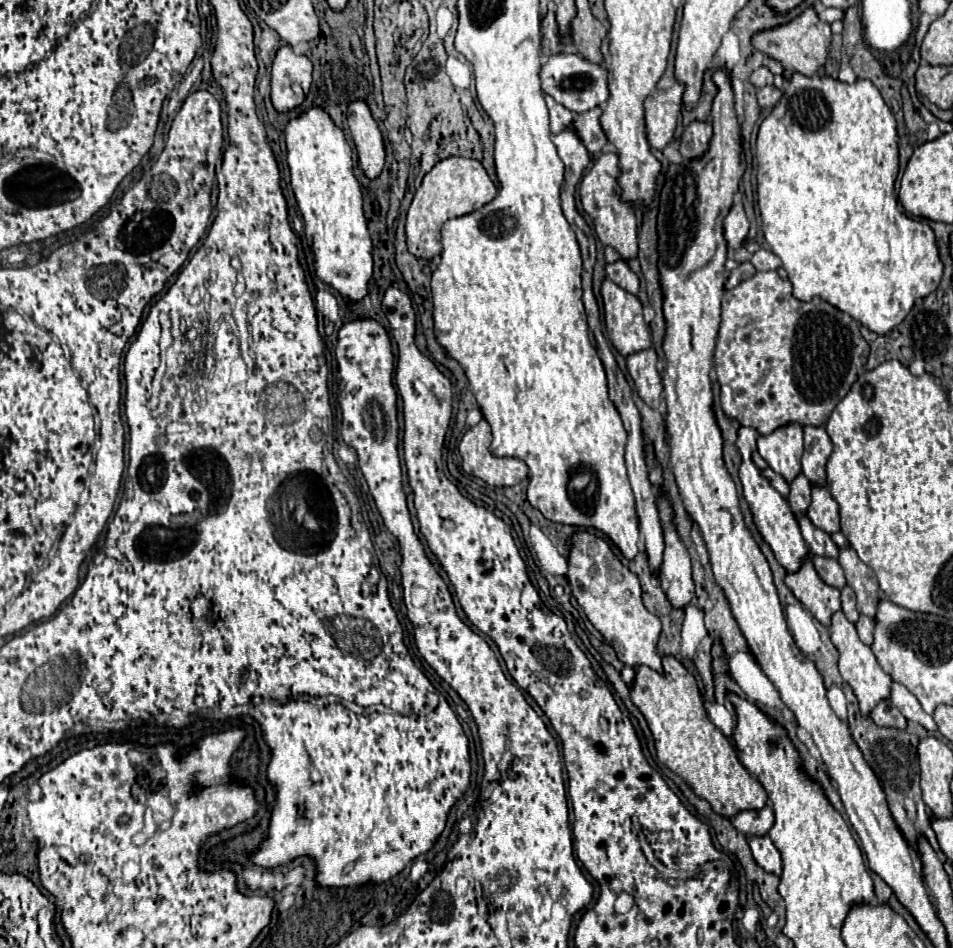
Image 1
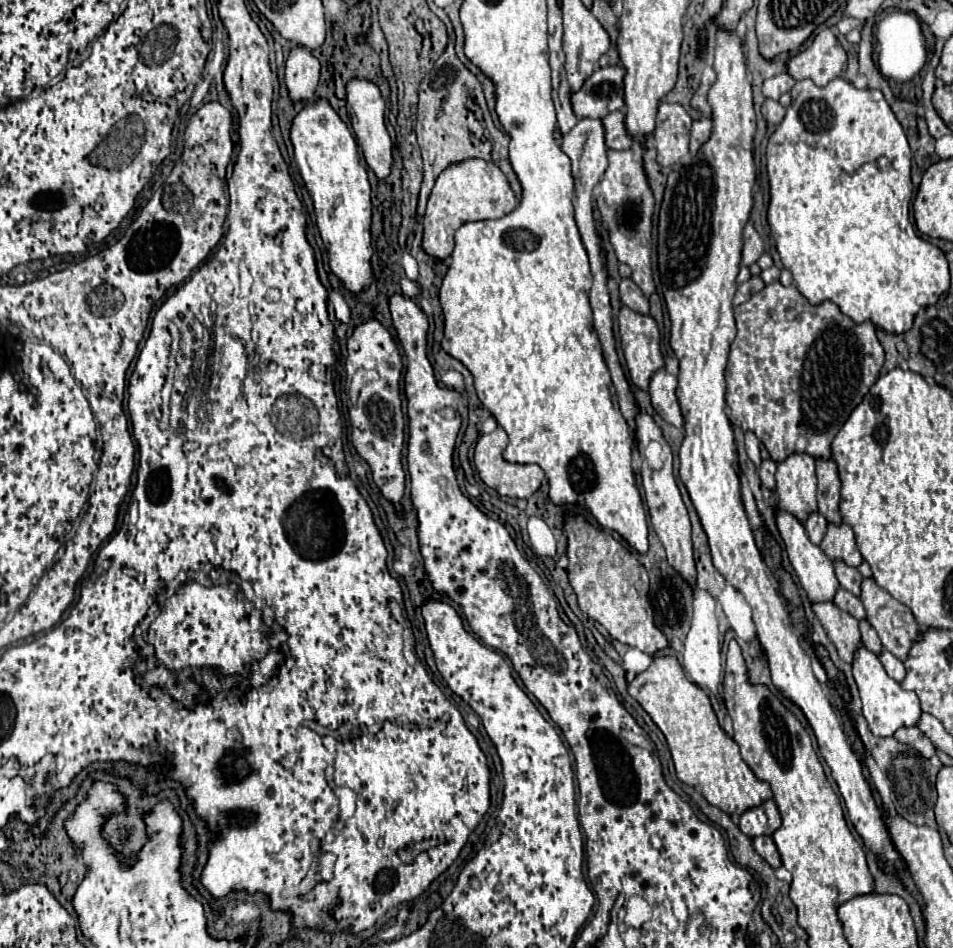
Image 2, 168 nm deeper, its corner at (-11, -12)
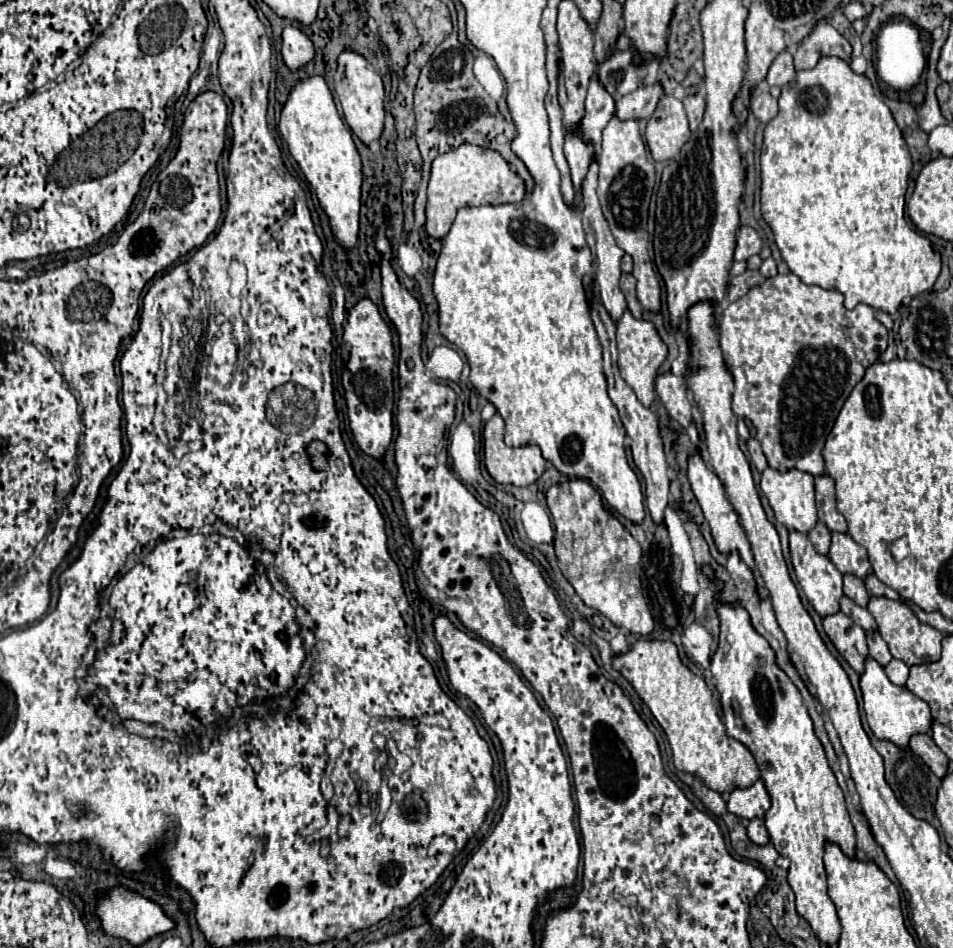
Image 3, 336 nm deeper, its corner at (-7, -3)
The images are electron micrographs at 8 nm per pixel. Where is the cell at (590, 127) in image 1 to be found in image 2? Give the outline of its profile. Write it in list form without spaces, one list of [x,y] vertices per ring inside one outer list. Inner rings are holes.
[[[615,110],[603,118],[605,142],[613,150],[625,150],[635,144],[635,138],[625,128],[625,112]]]

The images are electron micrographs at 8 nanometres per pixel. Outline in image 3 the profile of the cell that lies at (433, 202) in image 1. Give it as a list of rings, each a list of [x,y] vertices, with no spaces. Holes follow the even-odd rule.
[[[461,145],[455,151],[439,155],[431,165],[431,179],[427,189],[427,223],[425,229],[433,239],[443,239],[461,207],[517,203],[525,197],[523,181],[509,169],[505,159],[493,151],[477,145]]]

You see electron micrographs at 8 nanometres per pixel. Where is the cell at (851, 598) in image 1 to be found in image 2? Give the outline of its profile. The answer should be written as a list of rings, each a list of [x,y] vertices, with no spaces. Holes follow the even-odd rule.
[[[861,620],[861,622],[859,622],[859,628],[861,628],[861,636],[863,636],[865,648],[867,648],[869,652],[873,652],[873,654],[879,656],[881,650],[883,650],[883,644],[881,644],[877,632],[873,630],[873,626],[871,626],[867,620]]]

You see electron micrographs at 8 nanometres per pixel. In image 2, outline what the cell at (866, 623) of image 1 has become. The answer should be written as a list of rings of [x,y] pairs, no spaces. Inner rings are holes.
[[[883,650],[881,656],[879,656],[879,660],[881,660],[881,664],[885,666],[887,674],[889,674],[895,682],[901,682],[901,680],[905,678],[905,666],[903,666],[903,662],[901,662],[899,658],[895,658],[891,652]]]

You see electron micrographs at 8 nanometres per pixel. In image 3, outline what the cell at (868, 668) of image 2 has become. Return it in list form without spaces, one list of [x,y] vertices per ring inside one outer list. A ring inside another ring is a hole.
[[[871,657],[865,659],[865,671],[861,673],[861,691],[865,701],[863,707],[865,707],[867,723],[877,739],[887,739],[899,747],[907,747],[909,737],[913,733],[927,733],[931,729],[929,705],[923,699],[919,699],[915,693],[911,693],[907,687],[899,687],[891,683],[883,667]]]

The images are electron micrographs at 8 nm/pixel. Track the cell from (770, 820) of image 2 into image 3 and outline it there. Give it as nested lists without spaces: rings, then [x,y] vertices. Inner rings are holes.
[[[761,779],[753,783],[749,789],[735,789],[727,801],[727,809],[739,819],[765,817],[769,807],[771,807],[771,797]]]

